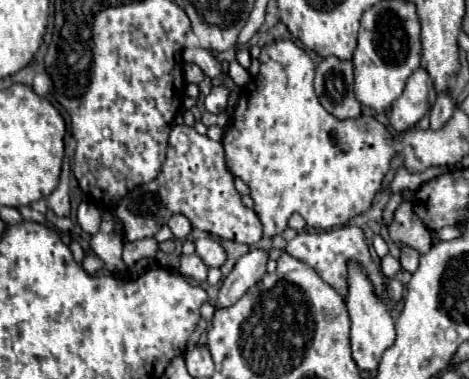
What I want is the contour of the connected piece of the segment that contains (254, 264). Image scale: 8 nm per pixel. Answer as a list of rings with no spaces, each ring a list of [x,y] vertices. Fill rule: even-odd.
[[[254,248],[246,252],[222,282],[216,306],[230,306],[234,304],[250,286],[254,286],[266,274],[268,252],[262,248]]]

